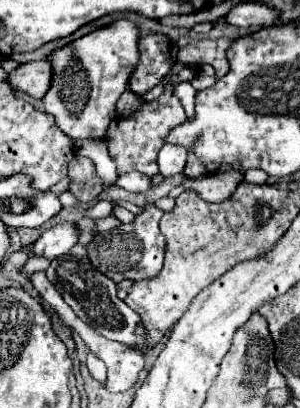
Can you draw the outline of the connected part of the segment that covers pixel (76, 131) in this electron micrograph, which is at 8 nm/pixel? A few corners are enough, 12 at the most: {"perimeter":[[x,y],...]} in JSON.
{"perimeter":[[117,19],[53,51],[41,99],[73,141],[103,141],[139,63]]}

